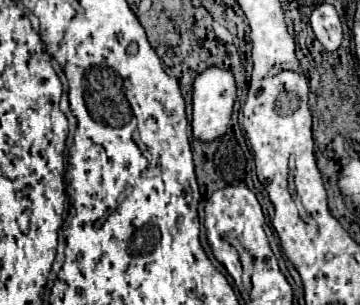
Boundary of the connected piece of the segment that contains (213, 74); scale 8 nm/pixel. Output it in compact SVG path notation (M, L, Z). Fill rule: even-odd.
M208 68L202 74L198 74L198 78L194 80L194 100L192 100L192 110L194 110L192 134L194 134L194 138L198 138L202 142L212 142L212 140L224 136L224 132L230 126L234 100L236 100L236 82L234 82L232 72L220 70L220 68Z

